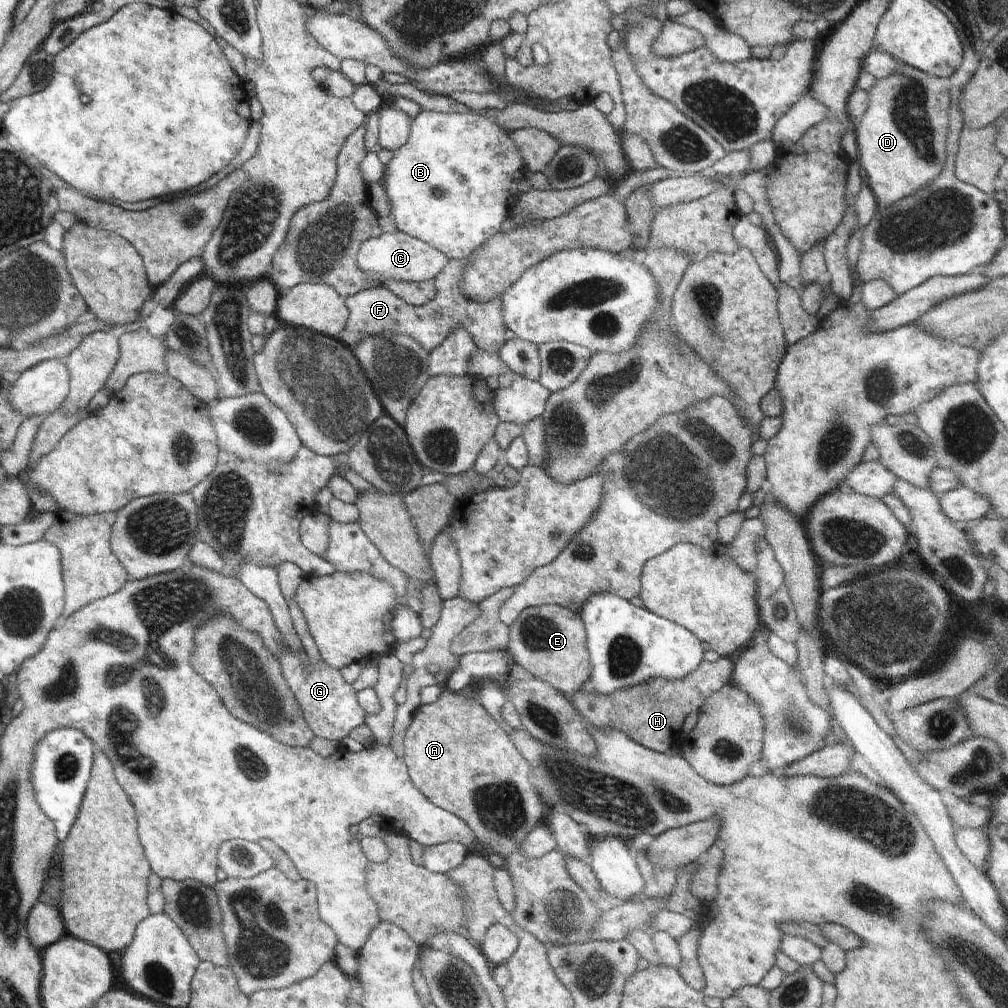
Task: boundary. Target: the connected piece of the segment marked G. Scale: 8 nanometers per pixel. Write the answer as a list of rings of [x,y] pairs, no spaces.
[[[289,646],[281,652],[279,663],[286,684],[299,704],[303,719],[316,737],[340,743],[354,728],[365,724],[366,712],[357,701],[353,683],[347,682],[340,670],[332,668],[324,661],[303,665]]]

